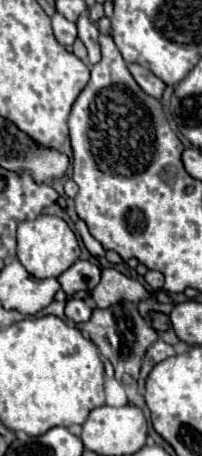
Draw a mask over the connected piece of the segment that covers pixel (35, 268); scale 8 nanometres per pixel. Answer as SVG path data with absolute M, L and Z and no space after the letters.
M53 215L37 217L33 221L23 221L17 227L17 259L37 279L59 277L79 259L79 243L75 233L63 219Z

